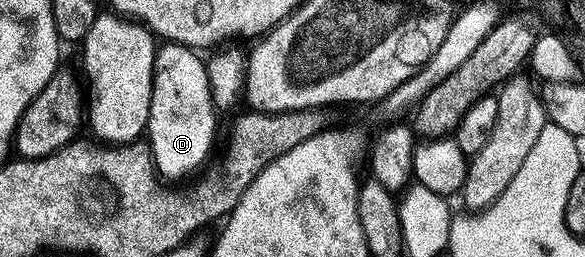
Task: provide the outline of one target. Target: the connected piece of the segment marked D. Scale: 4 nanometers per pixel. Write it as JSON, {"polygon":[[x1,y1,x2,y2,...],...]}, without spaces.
{"polygon":[[165,45,157,52,157,59,153,69,153,96,151,97,151,111,147,130,147,142,153,152,153,163,162,180,185,179,193,175,209,159,213,151,213,142,217,139,217,118,213,102,213,90,209,84,209,69,198,52,176,45]]}

